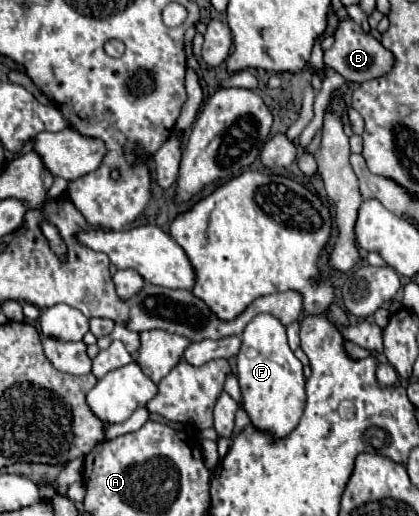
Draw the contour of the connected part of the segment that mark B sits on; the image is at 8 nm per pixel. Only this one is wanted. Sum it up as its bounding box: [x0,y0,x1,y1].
[324,18,396,84]

